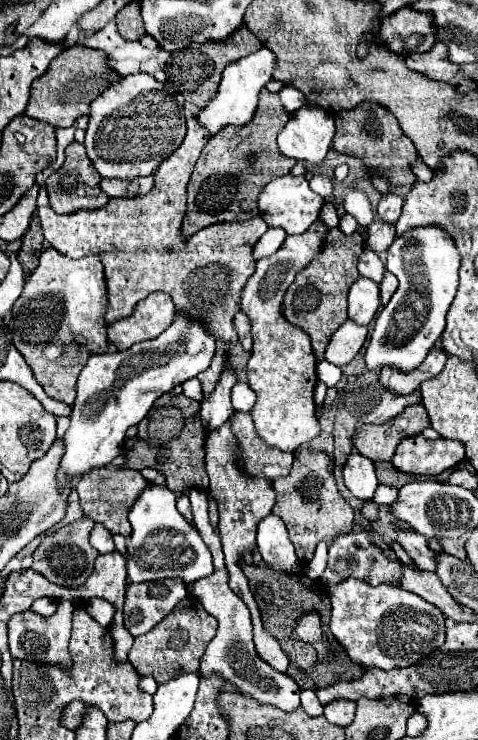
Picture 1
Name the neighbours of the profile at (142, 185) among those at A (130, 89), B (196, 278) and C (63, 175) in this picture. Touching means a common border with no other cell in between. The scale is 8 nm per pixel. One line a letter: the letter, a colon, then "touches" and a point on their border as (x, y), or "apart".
A: touches (127, 179)
B: touches (136, 195)
C: touches (102, 190)

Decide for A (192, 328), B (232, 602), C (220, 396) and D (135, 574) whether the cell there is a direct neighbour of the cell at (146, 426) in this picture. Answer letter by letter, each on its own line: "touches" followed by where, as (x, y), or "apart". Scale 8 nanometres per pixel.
A: touches (151, 407)
B: touches (199, 488)
C: touches (200, 418)
D: touches (171, 490)

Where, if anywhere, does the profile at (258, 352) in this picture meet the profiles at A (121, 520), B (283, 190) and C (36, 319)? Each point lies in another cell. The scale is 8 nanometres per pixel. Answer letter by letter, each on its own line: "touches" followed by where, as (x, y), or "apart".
A: apart
B: touches (304, 231)
C: apart

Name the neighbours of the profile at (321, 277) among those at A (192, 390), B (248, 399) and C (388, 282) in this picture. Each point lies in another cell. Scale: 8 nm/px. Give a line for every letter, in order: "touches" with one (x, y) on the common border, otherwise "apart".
A: apart
B: apart
C: apart

